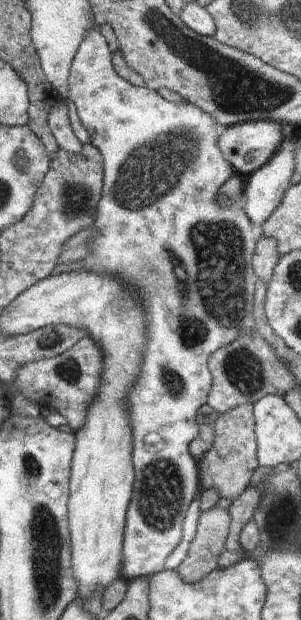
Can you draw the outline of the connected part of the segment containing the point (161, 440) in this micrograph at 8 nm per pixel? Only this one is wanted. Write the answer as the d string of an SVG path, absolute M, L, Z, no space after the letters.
M94 21L94 27L88 30L85 39L80 43L74 60L70 67L68 77L68 99L73 102L77 115L83 127L87 129L91 144L93 144L103 156L104 161L104 184L102 196L97 206L97 215L94 225L98 236L90 246L90 253L83 268L95 270L97 273L115 274L126 281L135 290L142 301L142 306L148 317L148 344L144 351L140 376L137 383L133 384L128 395L128 412L133 432L132 464L134 467L134 488L129 507L126 513L125 533L123 540L123 563L121 577L126 581L137 578L147 578L166 569L165 562L173 553L176 545L182 540L182 525L193 498L202 491L200 485L199 468L197 460L189 451L189 444L199 437L200 429L196 422L198 409L206 403L208 393L212 386L212 375L208 368L208 357L220 347L229 345L240 335L256 331L256 323L253 317L254 289L258 277L252 268L252 257L259 239L258 231L252 221L247 217L244 209L233 205L229 209L222 208L218 204L219 195L217 190L235 173L232 165L223 157L218 146L219 133L215 130L217 122L206 111L198 108L195 104L185 101L181 104L163 99L155 90L146 85L137 87L119 77L114 70L113 53L98 30L99 25Z

